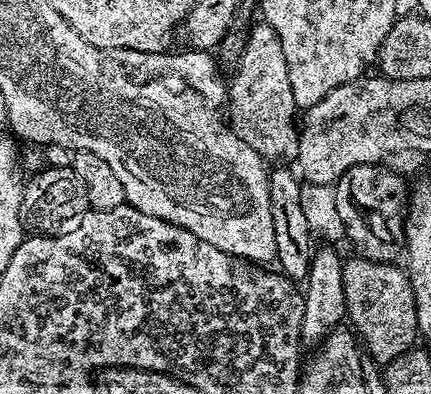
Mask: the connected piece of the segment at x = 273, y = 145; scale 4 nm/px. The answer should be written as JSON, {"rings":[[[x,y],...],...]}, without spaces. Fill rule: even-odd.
{"rings":[[[257,22],[253,26],[252,33],[246,36],[244,51],[237,60],[240,61],[236,64],[236,73],[233,74],[232,80],[230,76],[230,83],[226,88],[226,119],[232,131],[237,132],[265,161],[295,161],[300,150],[298,109],[294,102],[294,90],[290,90],[290,70],[286,54],[282,52],[282,42],[278,40],[278,34],[271,25]]]}

